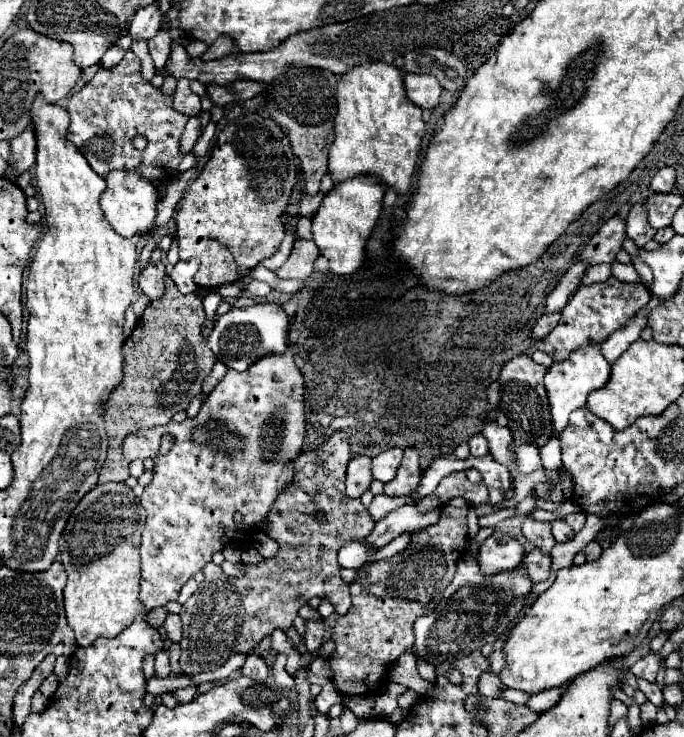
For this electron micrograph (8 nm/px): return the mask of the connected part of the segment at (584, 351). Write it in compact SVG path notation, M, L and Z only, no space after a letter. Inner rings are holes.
M589 343L579 349L575 349L565 361L553 363L545 375L545 387L551 403L551 413L553 413L553 427L555 431L563 431L569 421L569 413L573 409L585 407L587 395L595 389L601 389L611 375L611 363L603 357L601 353L601 343Z

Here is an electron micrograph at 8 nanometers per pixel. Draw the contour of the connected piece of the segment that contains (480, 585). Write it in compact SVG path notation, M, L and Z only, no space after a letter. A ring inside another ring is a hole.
M461 557L457 573L443 593L443 601L433 613L415 621L415 655L439 665L443 661L453 661L461 655L473 653L487 643L495 643L523 613L531 587L533 583L523 567L483 575L475 557Z

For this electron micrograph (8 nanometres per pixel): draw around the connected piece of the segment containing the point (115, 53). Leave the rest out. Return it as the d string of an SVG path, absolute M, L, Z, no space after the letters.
M121 37L119 39L119 43L117 45L113 45L103 57L101 57L101 61L99 61L99 65L101 65L101 69L111 69L111 67L115 67L115 65L119 65L119 61L123 59L123 55L129 51L129 47L131 47L131 37Z

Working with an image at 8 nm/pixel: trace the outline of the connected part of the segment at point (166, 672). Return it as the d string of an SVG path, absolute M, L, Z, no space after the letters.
M168 650L157 653L154 662L154 675L156 677L165 678L170 675L171 668L169 662Z

